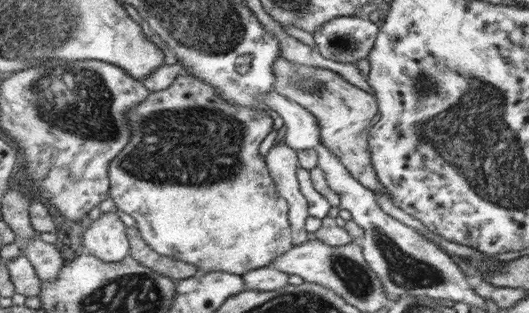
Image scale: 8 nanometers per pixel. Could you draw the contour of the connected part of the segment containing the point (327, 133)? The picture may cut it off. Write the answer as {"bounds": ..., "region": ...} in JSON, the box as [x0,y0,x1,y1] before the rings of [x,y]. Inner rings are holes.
{"bounds":[271,55,386,194],"region":[[[281,55],[279,59],[276,59],[272,71],[275,83],[272,84],[271,91],[288,101],[300,104],[315,117],[320,144],[339,159],[351,178],[357,180],[361,186],[373,194],[386,194],[385,188],[377,182],[367,144],[369,122],[377,114],[378,109],[373,95],[355,88],[332,70],[293,64],[282,58]]]}

